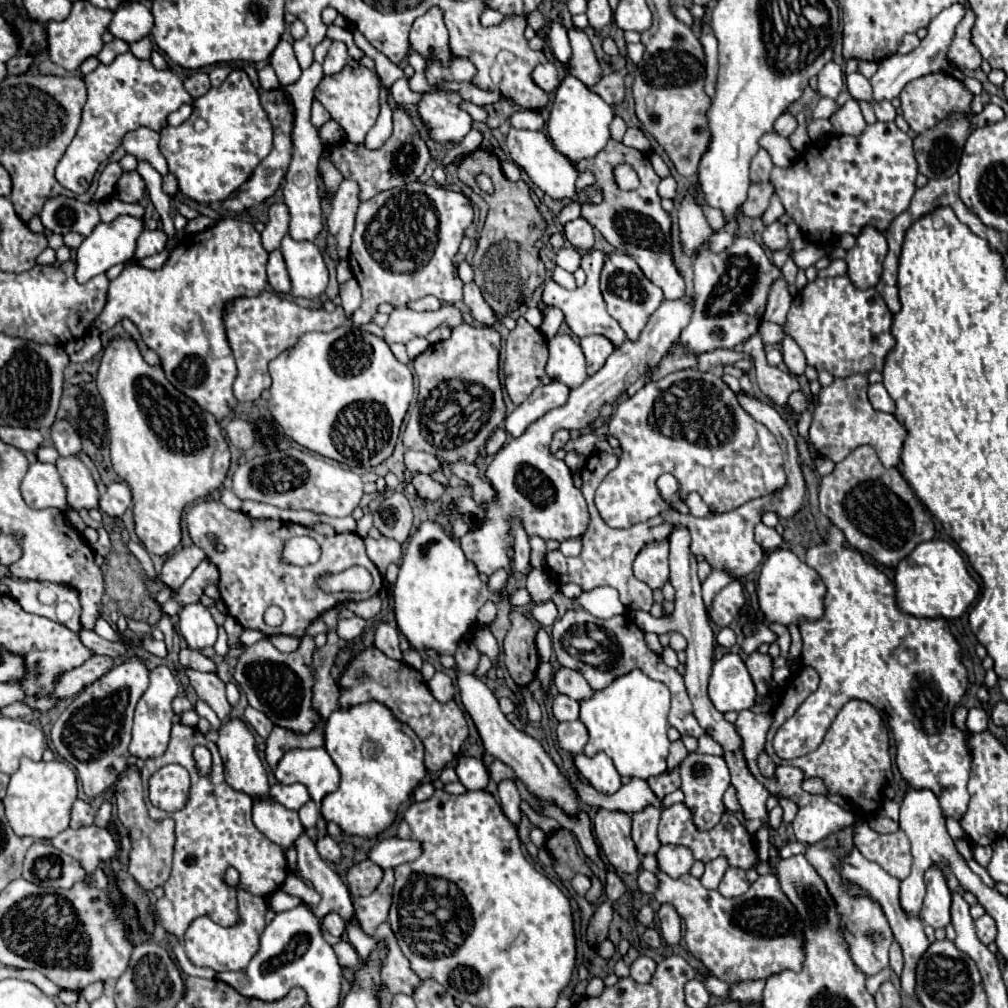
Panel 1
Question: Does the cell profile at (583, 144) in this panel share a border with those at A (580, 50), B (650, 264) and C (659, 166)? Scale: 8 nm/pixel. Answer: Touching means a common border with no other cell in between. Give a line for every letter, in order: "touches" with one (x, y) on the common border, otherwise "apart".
A: touches (578, 79)
B: touches (596, 154)
C: apart

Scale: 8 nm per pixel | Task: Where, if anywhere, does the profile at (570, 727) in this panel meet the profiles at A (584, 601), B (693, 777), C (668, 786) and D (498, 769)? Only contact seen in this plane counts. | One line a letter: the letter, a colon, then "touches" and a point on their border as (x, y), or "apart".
A: apart
B: apart
C: apart
D: apart

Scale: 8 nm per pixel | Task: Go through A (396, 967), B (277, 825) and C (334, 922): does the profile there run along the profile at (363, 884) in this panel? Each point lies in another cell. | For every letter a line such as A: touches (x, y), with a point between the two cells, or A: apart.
A: apart
B: apart
C: apart

